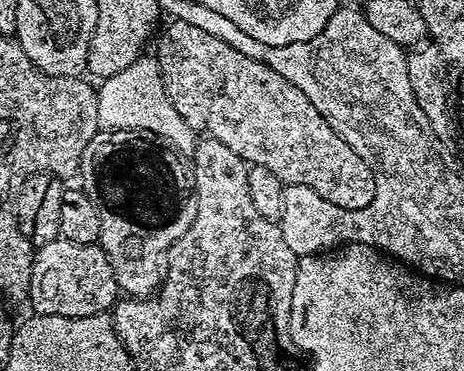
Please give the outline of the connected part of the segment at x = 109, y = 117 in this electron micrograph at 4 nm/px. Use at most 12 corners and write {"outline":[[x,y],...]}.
{"outline":[[140,56],[102,79],[102,129],[183,146],[192,130],[165,96],[159,63]]}

